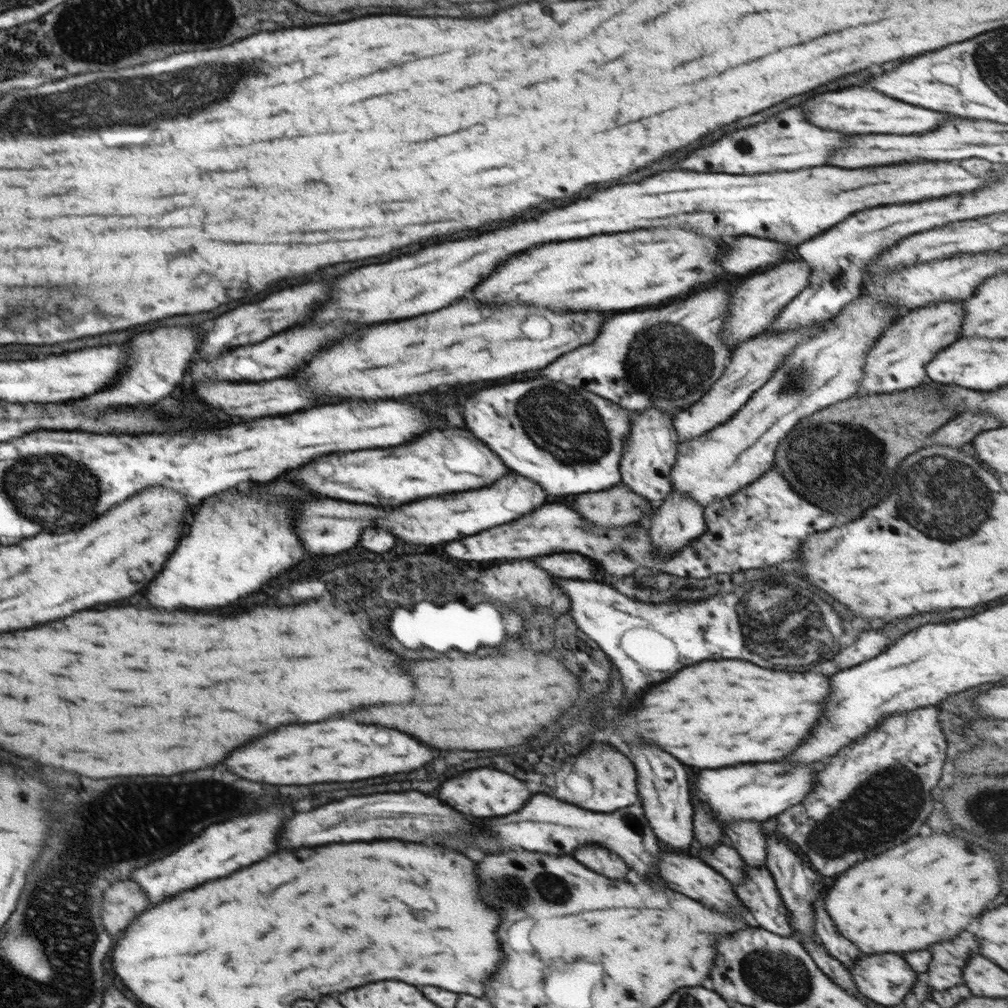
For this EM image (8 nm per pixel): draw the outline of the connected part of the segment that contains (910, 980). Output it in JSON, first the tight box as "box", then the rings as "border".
{"box":[850,954,916,1006],"border":[[[896,954],[862,956],[850,972],[862,995],[884,1006],[904,1002],[902,998],[916,982],[916,972]]]}

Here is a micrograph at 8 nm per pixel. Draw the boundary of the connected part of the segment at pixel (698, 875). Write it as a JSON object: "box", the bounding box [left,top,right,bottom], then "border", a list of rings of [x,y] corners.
{"box":[658,852,739,912],"border":[[[662,852],[662,862],[658,862],[658,876],[666,882],[668,888],[690,896],[708,908],[728,912],[738,906],[739,898],[734,892],[734,885],[717,870],[712,870],[712,867],[700,858],[692,858],[692,856],[684,856],[676,852]]]}

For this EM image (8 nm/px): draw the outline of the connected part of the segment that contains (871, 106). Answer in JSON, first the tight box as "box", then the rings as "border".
{"box":[800,86,946,134],"border":[[[860,86],[818,94],[802,102],[800,108],[806,110],[806,118],[810,118],[814,126],[822,130],[844,132],[844,134],[922,134],[922,132],[934,130],[938,124],[946,120],[946,114],[910,106],[906,102],[898,102],[894,98],[888,98],[884,94],[878,94],[870,88],[860,88]]]}

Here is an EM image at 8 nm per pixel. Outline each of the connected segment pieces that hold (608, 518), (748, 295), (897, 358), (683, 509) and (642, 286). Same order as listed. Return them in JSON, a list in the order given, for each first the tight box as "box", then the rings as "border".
[{"box":[574,482,654,526],"border":[[[620,482],[612,488],[593,493],[582,493],[574,500],[574,508],[592,524],[598,526],[626,526],[636,524],[650,515],[654,504],[651,500],[633,493]]]},{"box":[721,259,811,346],"border":[[[787,259],[775,266],[776,268],[772,266],[772,270],[762,272],[758,276],[756,274],[750,276],[748,280],[744,280],[734,289],[731,303],[728,304],[730,313],[721,332],[721,338],[726,344],[738,346],[739,343],[767,330],[767,327],[777,319],[785,306],[809,285],[811,277],[809,262]]]},{"box":[856,300,965,396],"border":[[[949,300],[934,302],[930,308],[920,308],[906,316],[898,316],[898,320],[894,322],[896,328],[894,324],[892,328],[886,328],[886,332],[882,332],[882,338],[878,337],[878,340],[873,342],[874,346],[870,347],[870,354],[866,356],[864,366],[864,378],[856,396],[882,392],[890,394],[922,384],[928,378],[924,370],[928,364],[928,352],[932,360],[938,354],[938,350],[956,342],[965,313],[964,300]]]},{"box":[649,491,704,556],"border":[[[671,491],[660,502],[649,528],[652,545],[662,556],[674,554],[704,532],[703,506],[687,494]]]},{"box":[472,228,730,312],"border":[[[662,228],[662,230],[632,230],[632,232],[624,232],[624,234],[606,234],[606,236],[594,236],[594,238],[582,238],[582,240],[570,240],[570,242],[550,242],[544,246],[538,246],[534,250],[528,250],[524,254],[518,254],[510,260],[506,260],[502,266],[496,268],[494,274],[490,274],[484,282],[480,282],[472,294],[474,298],[478,298],[482,304],[502,304],[502,302],[526,302],[526,304],[536,304],[536,306],[544,306],[544,308],[552,308],[552,310],[596,310],[596,312],[618,312],[618,310],[628,310],[628,308],[636,308],[636,306],[646,306],[646,304],[658,304],[670,298],[676,298],[680,294],[688,294],[690,290],[694,290],[700,284],[706,282],[714,282],[720,276],[728,276],[730,273],[724,272],[720,262],[716,262],[718,252],[722,252],[724,248],[728,248],[726,240],[714,240],[702,234],[694,234],[692,230],[686,228]]]}]

